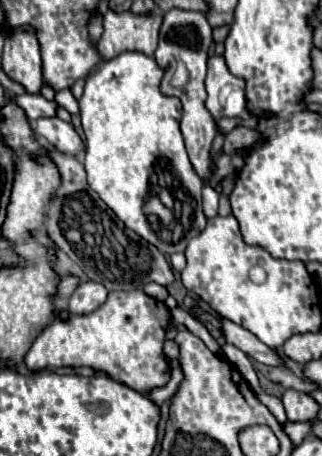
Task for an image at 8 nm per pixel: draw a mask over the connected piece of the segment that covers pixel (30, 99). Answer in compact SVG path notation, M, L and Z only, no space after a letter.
M22 94L22 96L16 96L16 102L20 108L24 108L30 120L56 116L56 110L58 110L58 104L54 100L52 102L46 100L42 94Z

